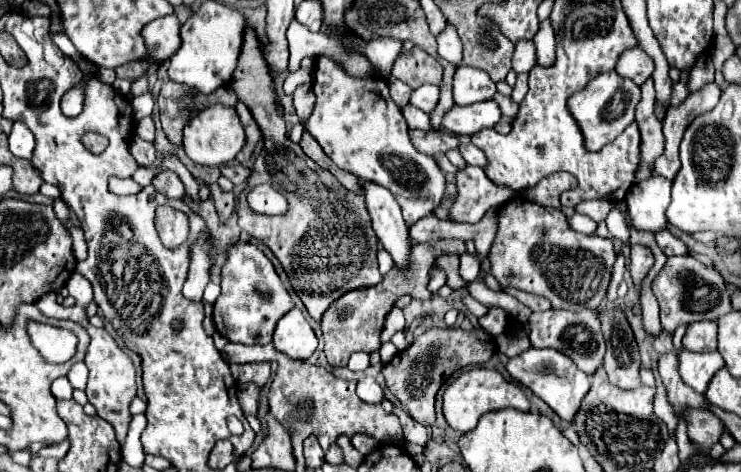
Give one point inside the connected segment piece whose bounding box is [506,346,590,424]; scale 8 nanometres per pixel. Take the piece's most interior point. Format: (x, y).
(551, 375)

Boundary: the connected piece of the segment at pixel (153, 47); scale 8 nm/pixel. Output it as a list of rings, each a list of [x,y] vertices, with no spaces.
[[[174,14],[152,20],[142,30],[142,36],[146,40],[150,56],[156,58],[158,62],[172,58],[178,52],[180,44],[182,44],[182,40],[180,40],[180,22]]]

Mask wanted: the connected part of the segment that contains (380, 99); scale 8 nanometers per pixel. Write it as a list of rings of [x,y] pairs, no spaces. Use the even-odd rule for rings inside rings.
[[[318,56],[314,74],[316,106],[304,128],[318,140],[332,162],[356,174],[364,182],[388,188],[402,208],[408,226],[434,214],[446,192],[446,176],[432,156],[414,148],[406,120],[390,98],[388,82],[382,78],[352,78],[326,56]]]

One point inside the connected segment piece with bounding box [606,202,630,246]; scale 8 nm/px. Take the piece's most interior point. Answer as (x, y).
(616, 222)

